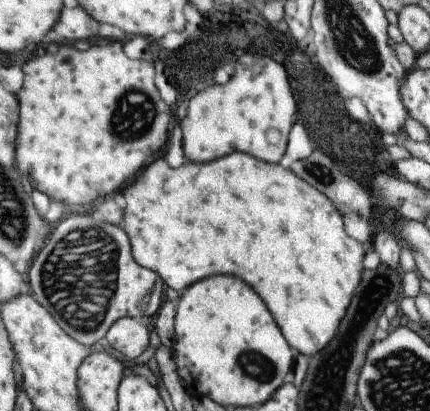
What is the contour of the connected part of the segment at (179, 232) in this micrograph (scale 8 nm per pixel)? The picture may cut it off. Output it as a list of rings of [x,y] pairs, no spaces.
[[[233,153],[233,155],[227,155],[227,157],[223,157],[219,161],[211,161],[211,163],[187,161],[185,165],[181,165],[177,169],[171,169],[169,161],[165,157],[161,157],[143,171],[141,181],[137,177],[137,181],[125,189],[125,199],[127,199],[125,229],[127,229],[127,233],[131,233],[131,245],[135,249],[135,259],[144,268],[157,272],[164,282],[167,281],[165,283],[167,287],[183,291],[189,285],[193,285],[205,277],[221,275],[221,273],[231,273],[231,275],[243,277],[247,283],[255,285],[255,289],[259,289],[259,295],[267,301],[267,305],[271,305],[271,313],[275,313],[275,319],[279,321],[279,325],[283,325],[283,333],[287,335],[291,346],[297,347],[305,355],[315,355],[317,351],[321,351],[323,347],[327,347],[331,343],[331,339],[335,337],[335,333],[339,329],[339,321],[345,317],[345,311],[351,305],[351,297],[355,295],[355,291],[361,283],[361,275],[365,269],[363,267],[365,247],[363,247],[363,243],[359,243],[347,235],[343,217],[337,211],[337,207],[331,203],[331,199],[327,195],[323,195],[321,191],[317,191],[315,187],[307,185],[307,181],[303,181],[299,175],[295,175],[293,171],[289,171],[281,165],[265,163],[247,153]]]

